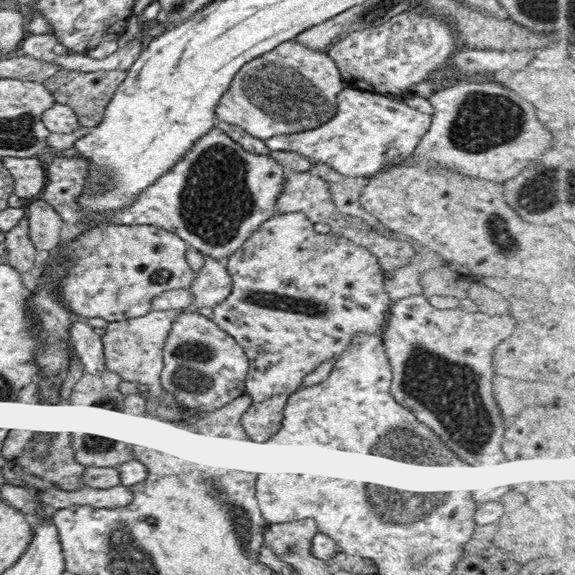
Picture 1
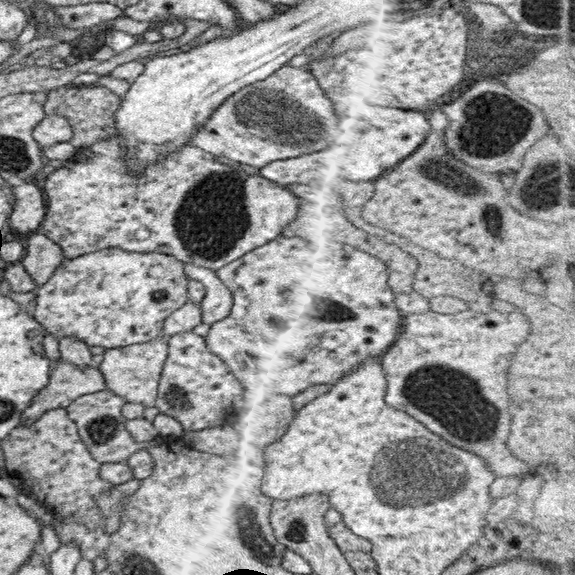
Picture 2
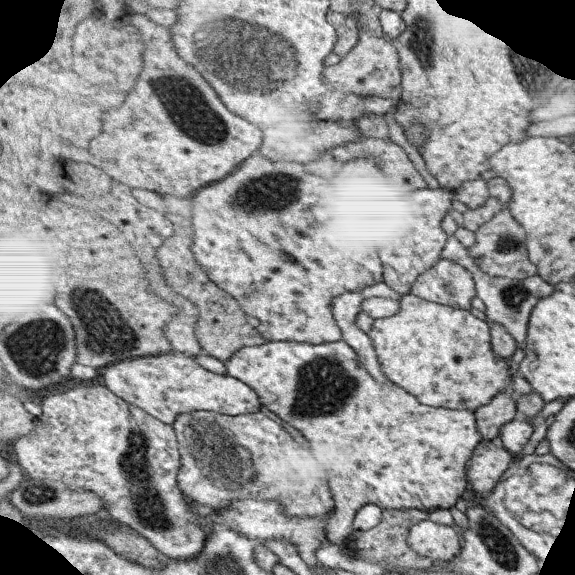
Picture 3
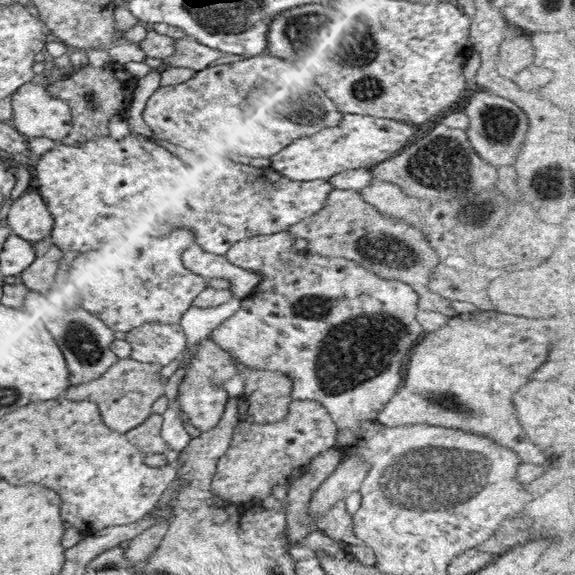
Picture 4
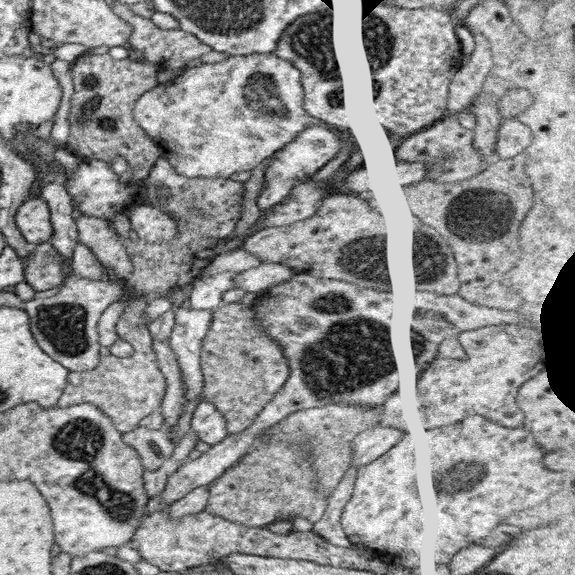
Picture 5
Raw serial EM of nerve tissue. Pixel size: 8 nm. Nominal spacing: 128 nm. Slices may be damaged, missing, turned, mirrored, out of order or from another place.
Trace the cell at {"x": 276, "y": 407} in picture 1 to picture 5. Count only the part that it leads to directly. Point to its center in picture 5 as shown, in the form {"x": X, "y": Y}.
{"x": 243, "y": 366}

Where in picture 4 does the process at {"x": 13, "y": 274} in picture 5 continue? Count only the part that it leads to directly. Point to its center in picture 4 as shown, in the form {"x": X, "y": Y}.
{"x": 16, "y": 254}

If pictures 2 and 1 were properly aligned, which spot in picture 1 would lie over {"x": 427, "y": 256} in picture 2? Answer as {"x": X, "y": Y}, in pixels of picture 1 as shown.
{"x": 425, "y": 250}

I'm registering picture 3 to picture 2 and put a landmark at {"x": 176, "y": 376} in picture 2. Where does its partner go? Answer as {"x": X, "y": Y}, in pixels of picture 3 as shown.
{"x": 420, "y": 257}

